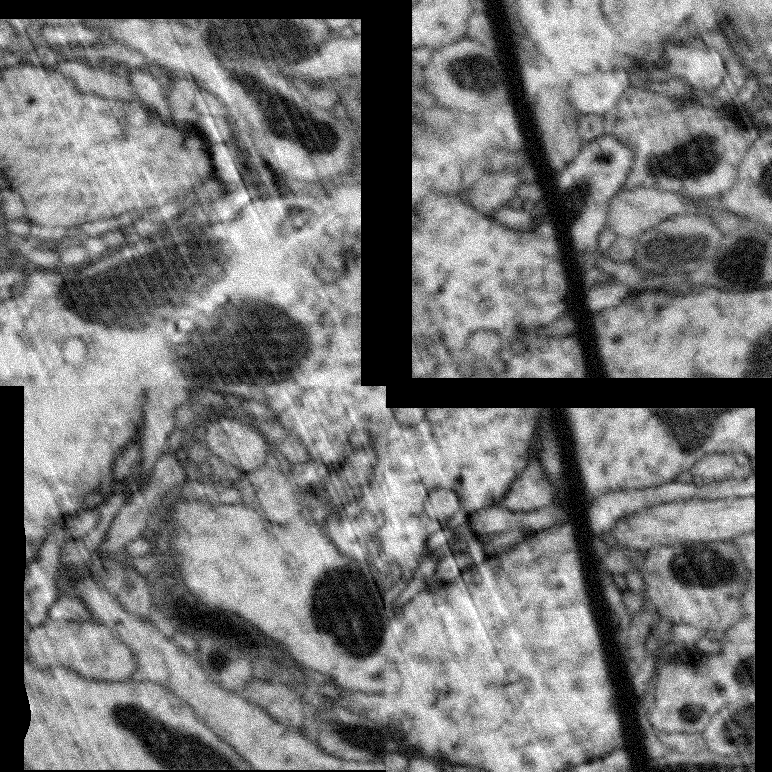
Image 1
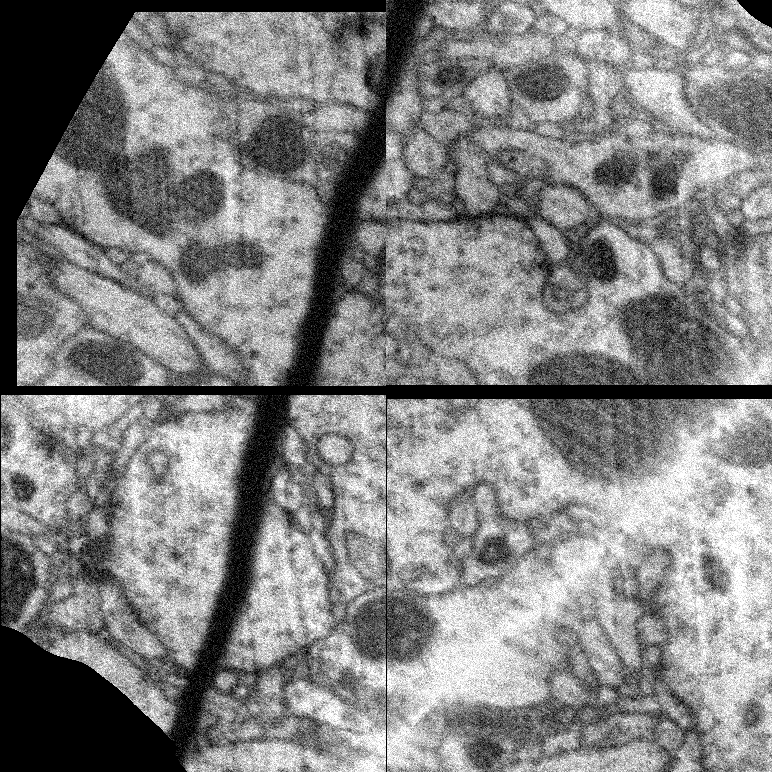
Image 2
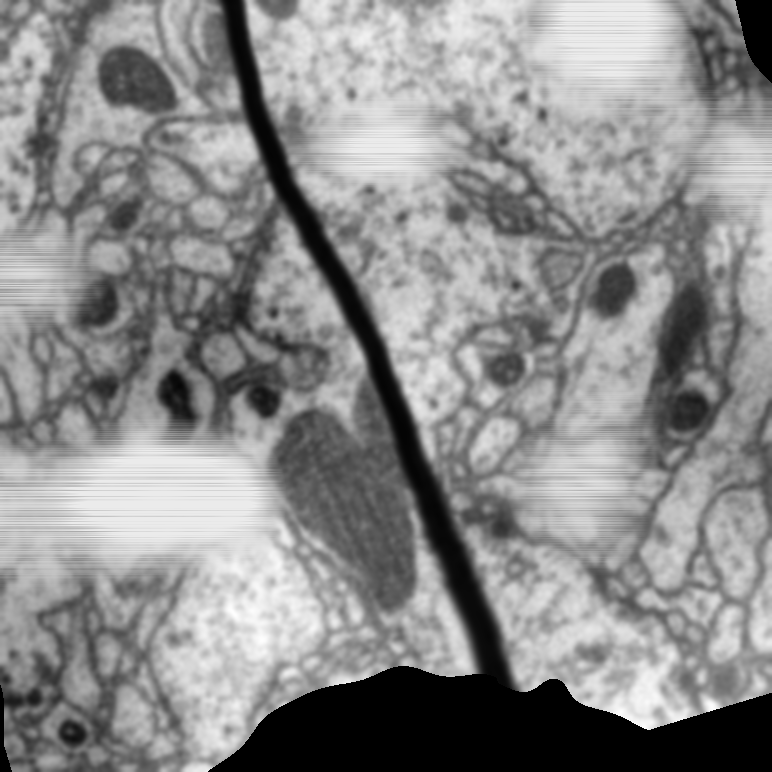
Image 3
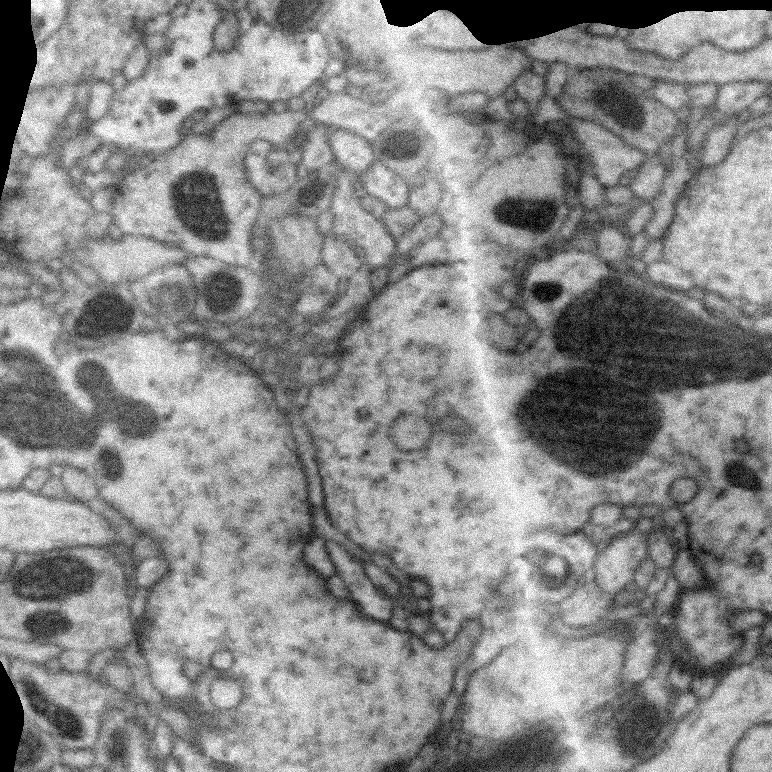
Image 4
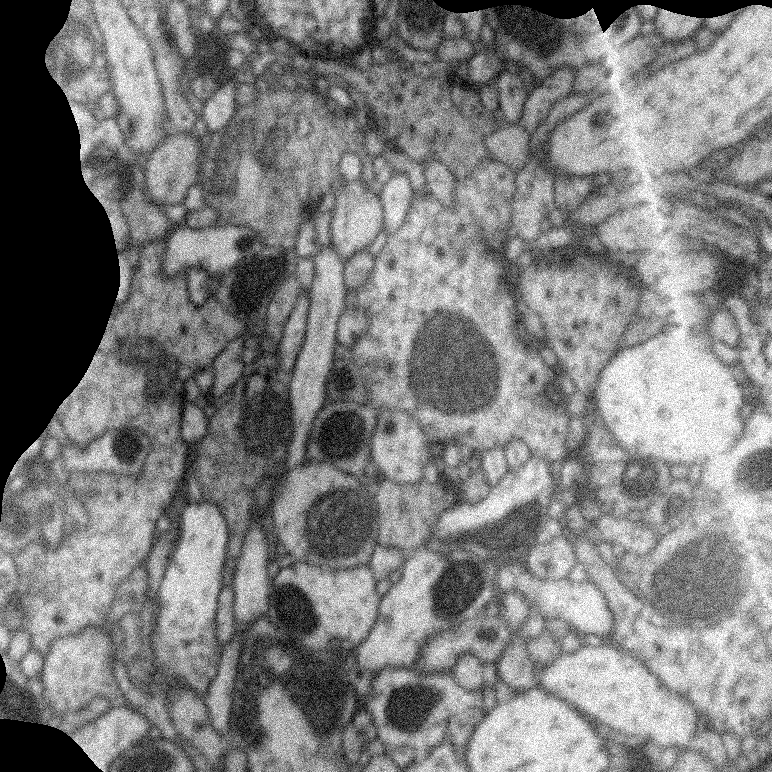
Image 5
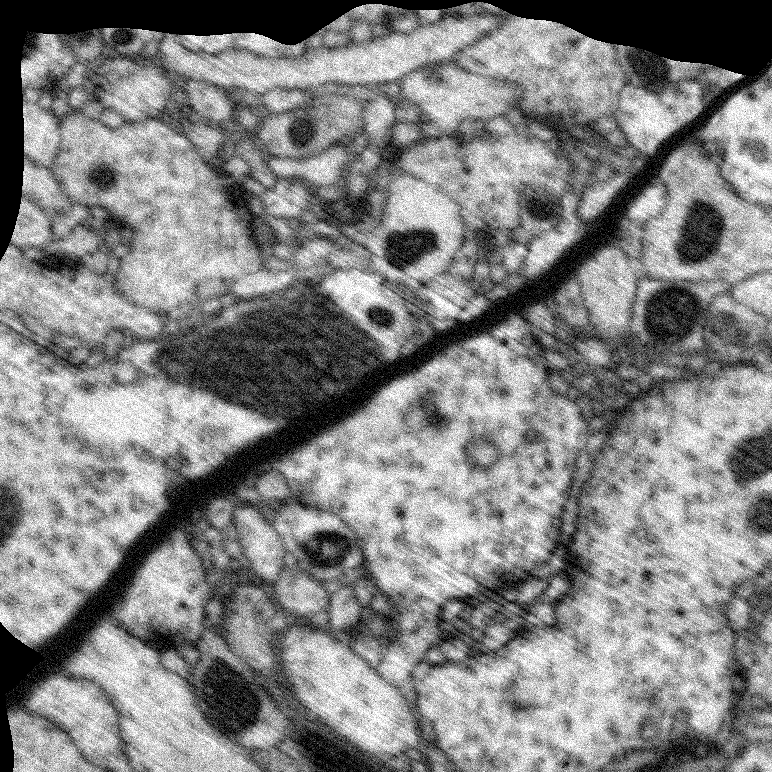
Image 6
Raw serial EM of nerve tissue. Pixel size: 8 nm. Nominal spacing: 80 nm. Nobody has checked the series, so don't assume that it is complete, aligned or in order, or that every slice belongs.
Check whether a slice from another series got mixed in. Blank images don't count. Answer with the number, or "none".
5

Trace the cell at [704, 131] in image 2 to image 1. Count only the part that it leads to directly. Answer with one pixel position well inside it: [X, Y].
[441, 19]

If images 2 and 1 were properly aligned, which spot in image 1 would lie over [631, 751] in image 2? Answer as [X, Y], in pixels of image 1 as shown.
[99, 584]

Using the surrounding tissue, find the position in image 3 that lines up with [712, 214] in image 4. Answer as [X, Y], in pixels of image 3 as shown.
[226, 585]

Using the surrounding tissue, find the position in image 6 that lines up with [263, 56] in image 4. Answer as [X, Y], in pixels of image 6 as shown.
[676, 115]

